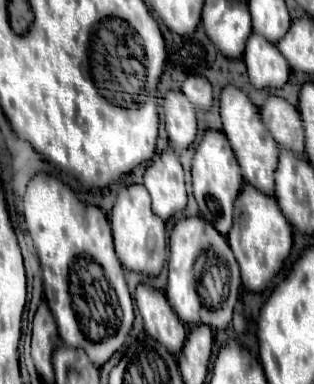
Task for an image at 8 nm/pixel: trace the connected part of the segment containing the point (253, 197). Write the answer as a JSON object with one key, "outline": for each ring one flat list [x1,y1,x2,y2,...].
{"outline":[[245,183,243,193,235,203,235,225,227,235,227,241,239,263,243,287,247,291,261,293,267,283,281,271,283,261,289,257,293,245,293,229,287,225,283,213,279,213,279,205,273,197,263,197,259,189,251,189,251,185]]}

